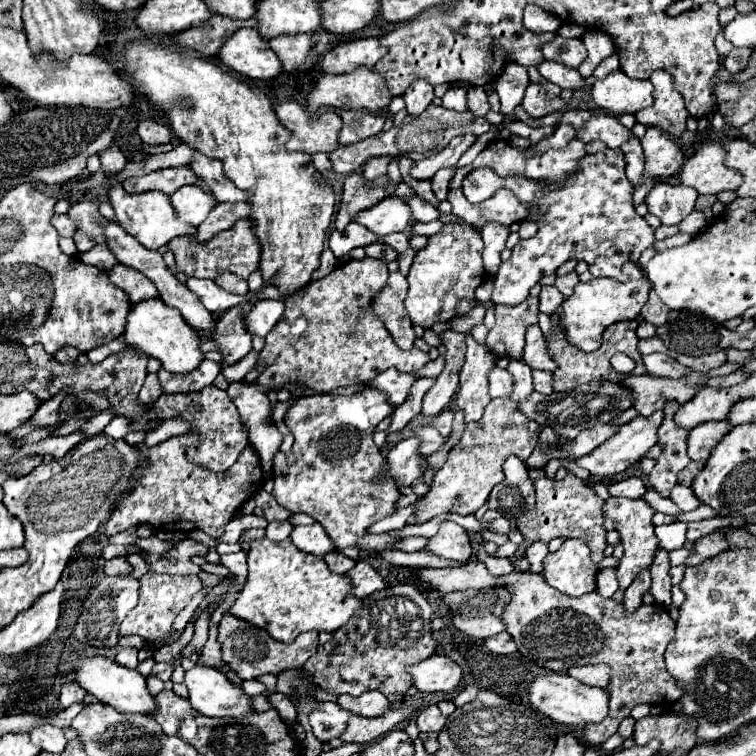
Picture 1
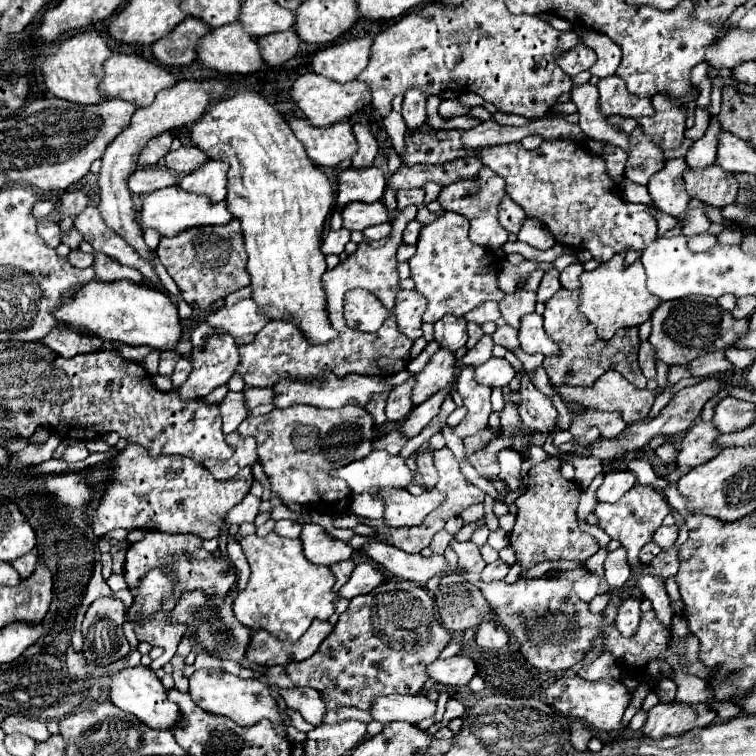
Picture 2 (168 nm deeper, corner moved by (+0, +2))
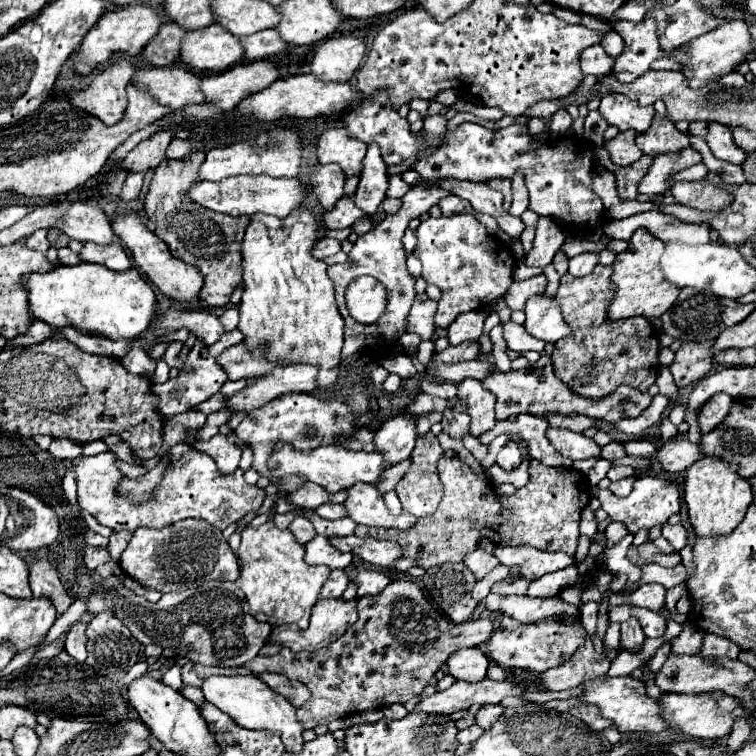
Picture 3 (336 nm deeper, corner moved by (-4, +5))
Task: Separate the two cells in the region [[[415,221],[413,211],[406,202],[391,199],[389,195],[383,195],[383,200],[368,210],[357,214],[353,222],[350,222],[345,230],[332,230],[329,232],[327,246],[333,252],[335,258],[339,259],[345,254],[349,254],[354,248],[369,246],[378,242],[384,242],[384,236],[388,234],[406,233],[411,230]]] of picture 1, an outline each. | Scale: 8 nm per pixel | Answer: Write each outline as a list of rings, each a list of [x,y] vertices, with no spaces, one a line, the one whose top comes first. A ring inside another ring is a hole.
[[[383,195],[383,200],[369,208],[369,211],[357,214],[354,221],[383,237],[409,232],[415,223],[410,206],[406,202],[391,199],[389,195]]]
[[[350,222],[345,230],[332,230],[329,232],[327,246],[333,252],[335,258],[339,259],[345,254],[349,254],[354,248],[369,246],[384,242],[384,237],[379,234],[374,234],[372,230],[368,230],[366,226],[358,224],[358,222]]]

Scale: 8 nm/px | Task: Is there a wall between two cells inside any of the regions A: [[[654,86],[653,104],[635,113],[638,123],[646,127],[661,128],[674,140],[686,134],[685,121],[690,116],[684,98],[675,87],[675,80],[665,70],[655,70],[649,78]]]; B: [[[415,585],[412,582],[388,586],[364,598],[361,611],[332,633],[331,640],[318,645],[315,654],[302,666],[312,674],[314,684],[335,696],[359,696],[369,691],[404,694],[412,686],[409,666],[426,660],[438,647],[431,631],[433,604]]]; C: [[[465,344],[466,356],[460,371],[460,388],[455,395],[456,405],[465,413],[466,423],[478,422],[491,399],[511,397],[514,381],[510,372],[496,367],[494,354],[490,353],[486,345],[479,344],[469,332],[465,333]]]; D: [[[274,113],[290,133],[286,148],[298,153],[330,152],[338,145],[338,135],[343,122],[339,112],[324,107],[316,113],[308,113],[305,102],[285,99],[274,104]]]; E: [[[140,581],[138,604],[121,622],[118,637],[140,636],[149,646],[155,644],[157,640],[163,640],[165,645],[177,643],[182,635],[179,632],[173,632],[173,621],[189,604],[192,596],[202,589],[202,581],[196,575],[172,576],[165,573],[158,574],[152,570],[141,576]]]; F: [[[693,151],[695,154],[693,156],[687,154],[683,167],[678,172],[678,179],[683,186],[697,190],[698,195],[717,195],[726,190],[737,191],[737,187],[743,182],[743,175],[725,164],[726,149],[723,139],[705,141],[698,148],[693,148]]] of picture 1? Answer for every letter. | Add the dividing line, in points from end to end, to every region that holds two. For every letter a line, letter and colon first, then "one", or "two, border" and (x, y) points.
A: one
B: one
C: two, border (495, 366), (488, 374), (487, 389), (488, 395), (491, 398)
D: one
E: one
F: one

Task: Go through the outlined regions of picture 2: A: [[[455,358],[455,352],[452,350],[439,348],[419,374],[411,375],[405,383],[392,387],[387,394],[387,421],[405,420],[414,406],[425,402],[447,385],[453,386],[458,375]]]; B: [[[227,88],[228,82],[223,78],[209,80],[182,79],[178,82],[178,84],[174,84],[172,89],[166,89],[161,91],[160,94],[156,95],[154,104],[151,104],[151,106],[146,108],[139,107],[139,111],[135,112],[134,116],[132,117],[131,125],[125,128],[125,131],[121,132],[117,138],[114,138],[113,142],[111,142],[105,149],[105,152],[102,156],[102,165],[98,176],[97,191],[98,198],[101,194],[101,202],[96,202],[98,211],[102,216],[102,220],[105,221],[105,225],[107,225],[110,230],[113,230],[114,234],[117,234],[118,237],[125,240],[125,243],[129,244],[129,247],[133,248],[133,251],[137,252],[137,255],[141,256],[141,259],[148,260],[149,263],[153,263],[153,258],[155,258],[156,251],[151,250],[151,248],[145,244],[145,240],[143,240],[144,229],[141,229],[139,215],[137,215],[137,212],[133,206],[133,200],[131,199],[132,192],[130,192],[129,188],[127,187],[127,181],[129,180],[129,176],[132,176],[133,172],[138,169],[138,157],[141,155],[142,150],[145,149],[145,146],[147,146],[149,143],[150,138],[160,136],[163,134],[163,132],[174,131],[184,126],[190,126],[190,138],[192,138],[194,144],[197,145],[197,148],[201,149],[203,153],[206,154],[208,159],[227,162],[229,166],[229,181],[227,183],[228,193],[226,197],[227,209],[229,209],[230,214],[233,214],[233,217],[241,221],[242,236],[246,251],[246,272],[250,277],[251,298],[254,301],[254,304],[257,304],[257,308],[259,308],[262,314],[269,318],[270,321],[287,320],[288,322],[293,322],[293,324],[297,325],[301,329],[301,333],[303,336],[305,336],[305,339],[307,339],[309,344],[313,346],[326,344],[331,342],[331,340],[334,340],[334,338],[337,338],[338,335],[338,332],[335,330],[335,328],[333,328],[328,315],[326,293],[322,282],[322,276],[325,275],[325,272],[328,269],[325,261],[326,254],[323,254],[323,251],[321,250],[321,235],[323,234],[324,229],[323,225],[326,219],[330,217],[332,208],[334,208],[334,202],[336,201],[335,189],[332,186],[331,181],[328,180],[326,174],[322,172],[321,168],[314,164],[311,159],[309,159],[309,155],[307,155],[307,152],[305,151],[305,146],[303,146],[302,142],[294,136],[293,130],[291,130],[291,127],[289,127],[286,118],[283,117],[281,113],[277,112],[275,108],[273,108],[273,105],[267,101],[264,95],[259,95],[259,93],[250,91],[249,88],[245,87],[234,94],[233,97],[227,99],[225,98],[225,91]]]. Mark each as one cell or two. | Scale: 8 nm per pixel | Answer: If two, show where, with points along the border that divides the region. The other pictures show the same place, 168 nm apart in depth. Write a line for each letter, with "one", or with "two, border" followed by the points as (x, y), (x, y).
A: two, border (416, 375), (415, 385), (410, 393), (410, 400), (414, 405)
B: two, border (225, 98), (214, 102), (191, 126)

